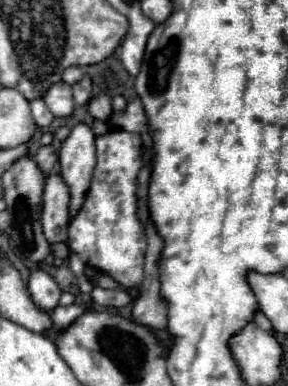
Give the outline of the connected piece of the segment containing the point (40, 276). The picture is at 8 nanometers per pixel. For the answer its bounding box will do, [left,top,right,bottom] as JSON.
[27,269,61,311]

